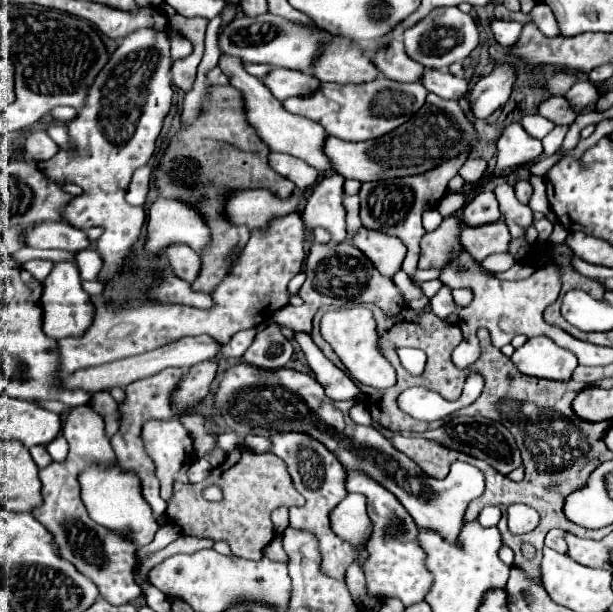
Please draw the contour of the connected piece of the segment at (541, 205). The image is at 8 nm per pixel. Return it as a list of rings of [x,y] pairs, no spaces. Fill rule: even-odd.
[[[531,175],[531,177],[529,177],[529,183],[533,185],[533,195],[531,195],[529,207],[531,207],[533,211],[547,213],[549,221],[551,221],[551,223],[557,223],[557,217],[555,217],[555,215],[551,213],[551,209],[549,209],[549,201],[547,201],[546,185],[543,183],[543,177]]]

